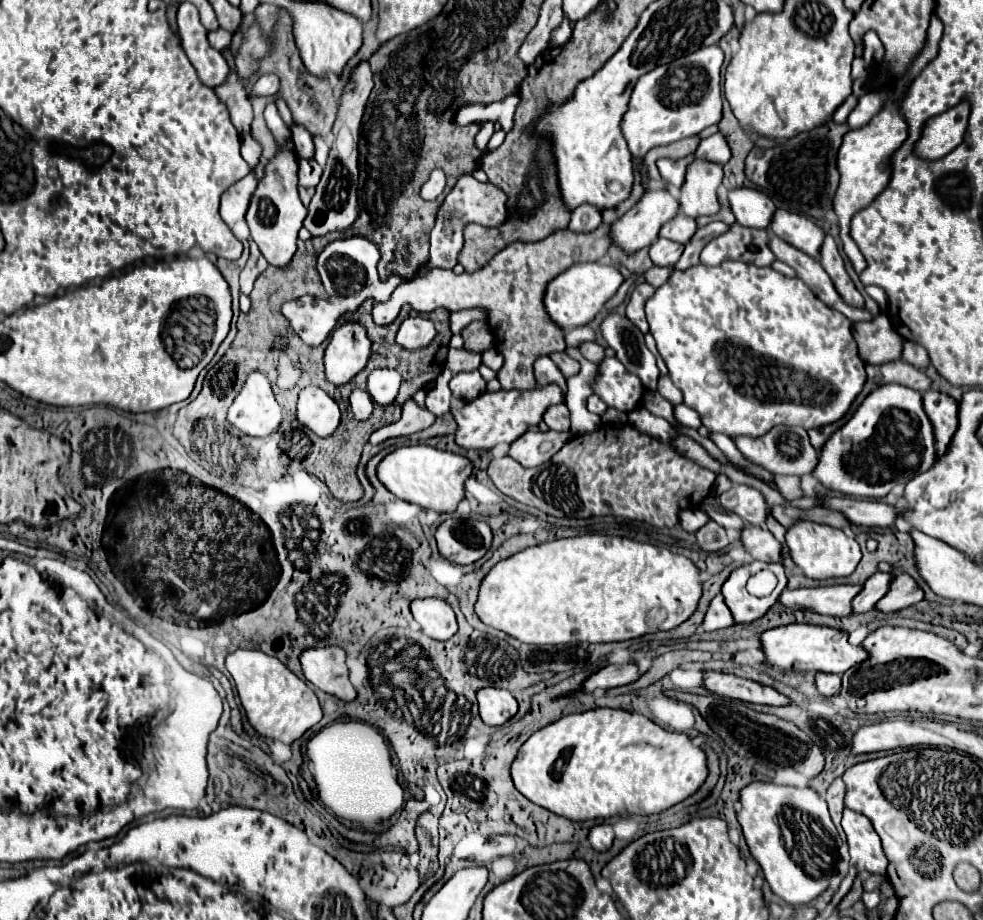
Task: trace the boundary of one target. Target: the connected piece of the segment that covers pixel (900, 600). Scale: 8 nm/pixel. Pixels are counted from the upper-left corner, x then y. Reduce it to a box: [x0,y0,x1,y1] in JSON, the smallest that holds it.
[877,572,923,612]

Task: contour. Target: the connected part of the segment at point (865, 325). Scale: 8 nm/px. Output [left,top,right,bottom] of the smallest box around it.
[853,312,903,364]

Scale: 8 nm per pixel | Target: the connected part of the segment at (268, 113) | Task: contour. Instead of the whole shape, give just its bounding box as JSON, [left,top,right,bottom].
[247,102,307,266]

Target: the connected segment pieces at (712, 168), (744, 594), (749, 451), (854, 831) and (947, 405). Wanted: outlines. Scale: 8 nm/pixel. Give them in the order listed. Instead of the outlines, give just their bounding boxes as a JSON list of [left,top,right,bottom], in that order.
[[679,160,723,218],[721,562,787,622],[735,426,817,476],[841,808,887,884],[923,390,959,454]]

